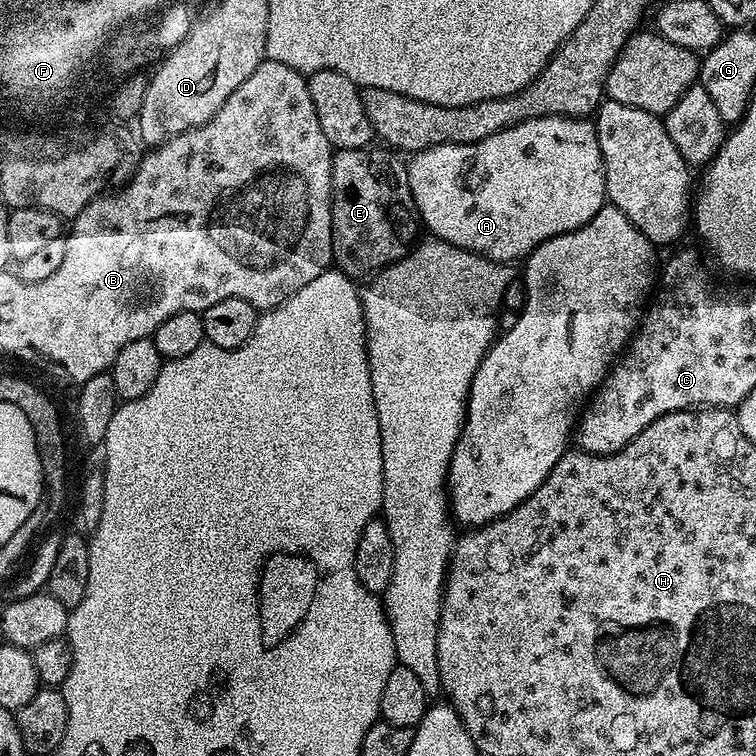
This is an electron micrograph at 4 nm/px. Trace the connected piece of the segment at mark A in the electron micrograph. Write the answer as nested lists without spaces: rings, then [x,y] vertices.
[[[535,116],[522,124],[504,128],[498,134],[492,134],[490,138],[484,138],[482,142],[473,144],[443,144],[427,148],[415,153],[407,161],[408,185],[410,194],[416,203],[416,210],[421,225],[429,228],[431,235],[437,240],[444,240],[447,244],[453,244],[459,248],[465,248],[467,252],[476,252],[487,260],[499,260],[501,262],[513,262],[519,258],[527,257],[529,252],[536,249],[543,240],[549,240],[555,236],[561,236],[567,232],[578,230],[584,224],[589,224],[606,204],[604,191],[604,159],[602,150],[598,146],[596,137],[596,125],[591,119],[577,118],[575,116]]]

